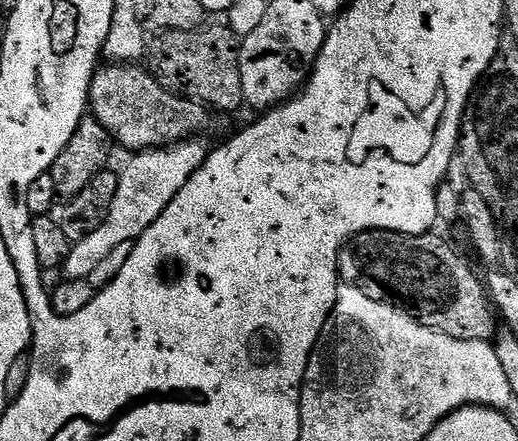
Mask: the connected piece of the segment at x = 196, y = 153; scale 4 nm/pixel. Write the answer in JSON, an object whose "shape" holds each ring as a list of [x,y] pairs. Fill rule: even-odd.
{"shape":[[[194,136],[185,139],[183,142],[177,142],[174,146],[163,146],[160,150],[143,150],[132,155],[133,158],[125,166],[125,171],[120,171],[117,179],[117,191],[115,192],[115,200],[111,203],[111,212],[107,216],[107,220],[103,220],[103,224],[99,224],[99,228],[95,228],[95,232],[91,232],[91,236],[87,236],[81,242],[72,243],[69,255],[63,267],[65,278],[88,278],[89,273],[99,265],[110,252],[119,244],[134,243],[141,237],[143,232],[147,232],[147,228],[151,228],[151,224],[155,224],[155,220],[159,220],[159,216],[163,212],[163,208],[167,208],[167,204],[171,204],[171,200],[175,200],[175,196],[179,196],[179,192],[183,188],[183,184],[187,184],[187,180],[191,180],[191,176],[205,162],[210,147],[201,143],[200,137]]]}

